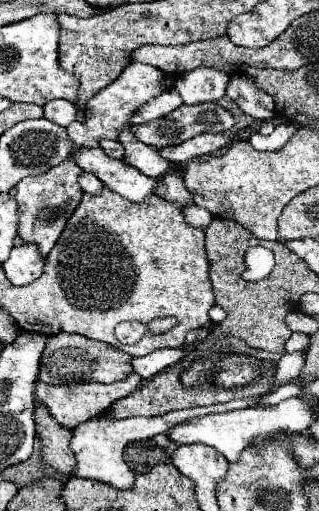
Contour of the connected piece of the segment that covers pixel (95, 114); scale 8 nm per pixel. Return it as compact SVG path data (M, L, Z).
M132 61L122 75L118 75L118 79L114 79L108 87L104 87L100 93L96 93L88 103L86 103L86 113L84 117L80 117L76 123L72 123L68 127L68 137L76 143L76 147L98 147L98 141L102 137L108 139L118 139L118 133L128 125L130 115L144 103L152 101L154 97L158 97L162 91L166 91L162 87L162 79L166 79L166 75L150 65Z

